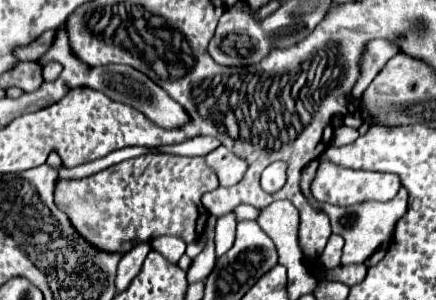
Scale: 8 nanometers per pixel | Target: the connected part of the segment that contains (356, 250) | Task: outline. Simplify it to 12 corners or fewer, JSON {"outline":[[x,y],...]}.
{"outline":[[409,192],[391,202],[317,210],[345,240],[341,264],[365,262],[393,236]]}

